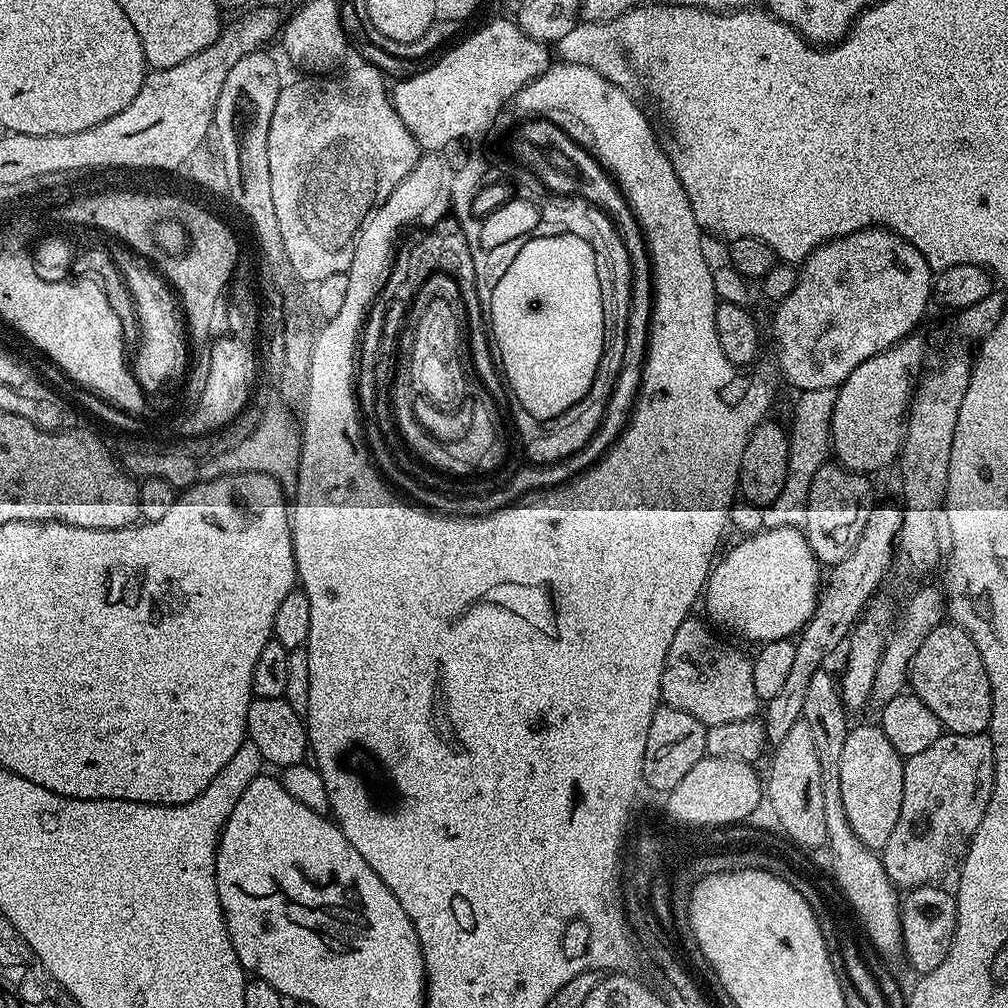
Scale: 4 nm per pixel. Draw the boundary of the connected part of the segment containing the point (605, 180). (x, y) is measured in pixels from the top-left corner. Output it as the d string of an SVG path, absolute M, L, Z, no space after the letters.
M532 118L528 123L528 140L532 140L532 132L544 132L544 136L540 136L540 140L552 140L552 144L556 144L556 148L564 148L564 152L568 152L568 156L572 156L572 160L576 160L576 164L580 164L580 168L584 168L584 177L587 177L589 185L592 187L592 197L597 200L596 207L600 208L615 224L615 229L620 233L624 240L625 248L629 254L629 262L632 270L632 287L630 294L632 297L632 308L634 315L639 318L641 323L649 323L652 319L652 302L654 299L654 285L652 282L652 265L650 263L650 253L646 247L644 233L639 224L636 223L636 217L632 215L632 210L628 206L619 188L616 187L611 175L602 167L599 159L595 160L592 156L587 156L562 129L548 118Z

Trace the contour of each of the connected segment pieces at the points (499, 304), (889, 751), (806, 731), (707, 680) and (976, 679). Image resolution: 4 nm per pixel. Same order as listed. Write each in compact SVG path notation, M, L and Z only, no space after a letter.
M558 232L556 236L537 237L538 246L532 246L524 250L514 266L508 270L506 276L486 276L482 270L475 270L475 280L478 282L479 300L486 309L488 328L492 339L495 353L498 357L498 364L503 374L507 389L513 398L518 401L519 406L536 420L553 421L556 412L576 405L581 399L580 394L586 390L588 382L592 377L592 370L600 352L600 302L598 302L598 286L596 286L596 274L594 274L594 260L590 254L590 248L585 241L579 239L574 233Z
M875 723L849 727L846 744L843 747L841 764L842 803L849 818L850 828L868 848L882 850L890 842L890 833L902 814L902 778L904 777L905 757L890 746L890 738Z
M805 720L794 723L786 738L775 744L772 765L766 772L766 800L771 812L780 819L780 827L792 844L815 850L828 839L823 805L822 769L814 746L813 732Z
M696 619L684 620L674 634L674 642L670 642L660 683L661 701L667 707L694 714L706 726L755 717L761 711L762 701L754 690L749 653L739 652L734 645L719 640L703 619Z
M943 622L926 637L912 660L911 691L954 734L987 733L992 722L992 684L978 654L978 646L955 622Z

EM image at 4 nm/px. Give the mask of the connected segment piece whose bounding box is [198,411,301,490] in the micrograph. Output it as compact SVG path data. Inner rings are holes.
M269 411L261 416L260 425L248 436L237 439L227 452L216 452L213 460L199 465L200 480L213 480L223 476L233 476L243 472L257 472L273 476L279 480L285 489L295 489L298 470L300 469L300 441L299 433L292 432L292 424L280 412Z

